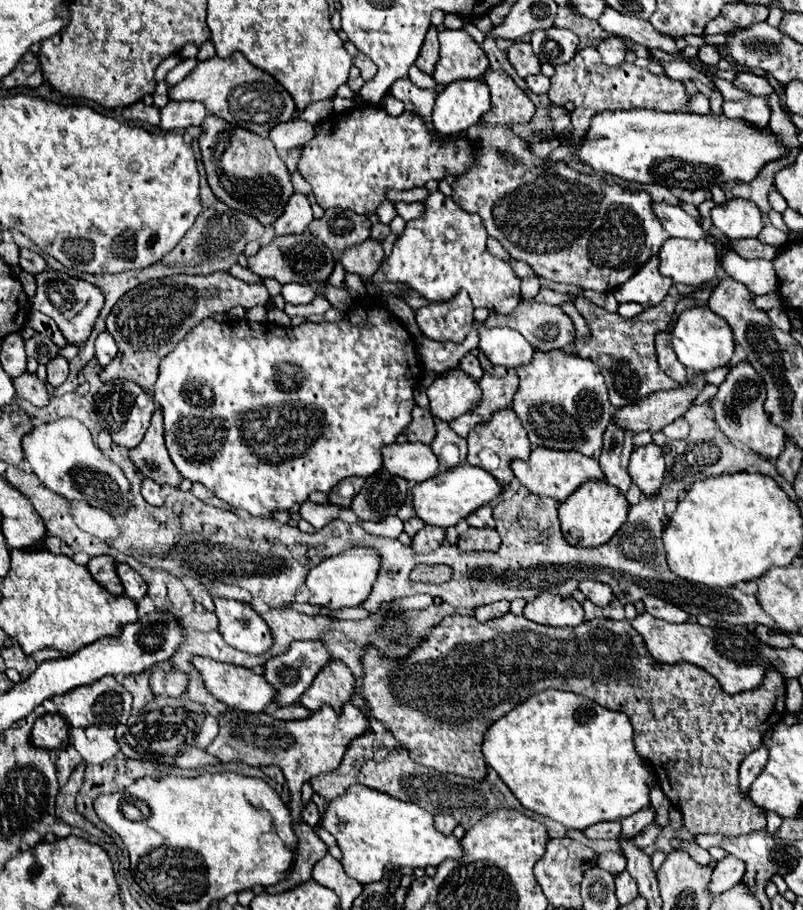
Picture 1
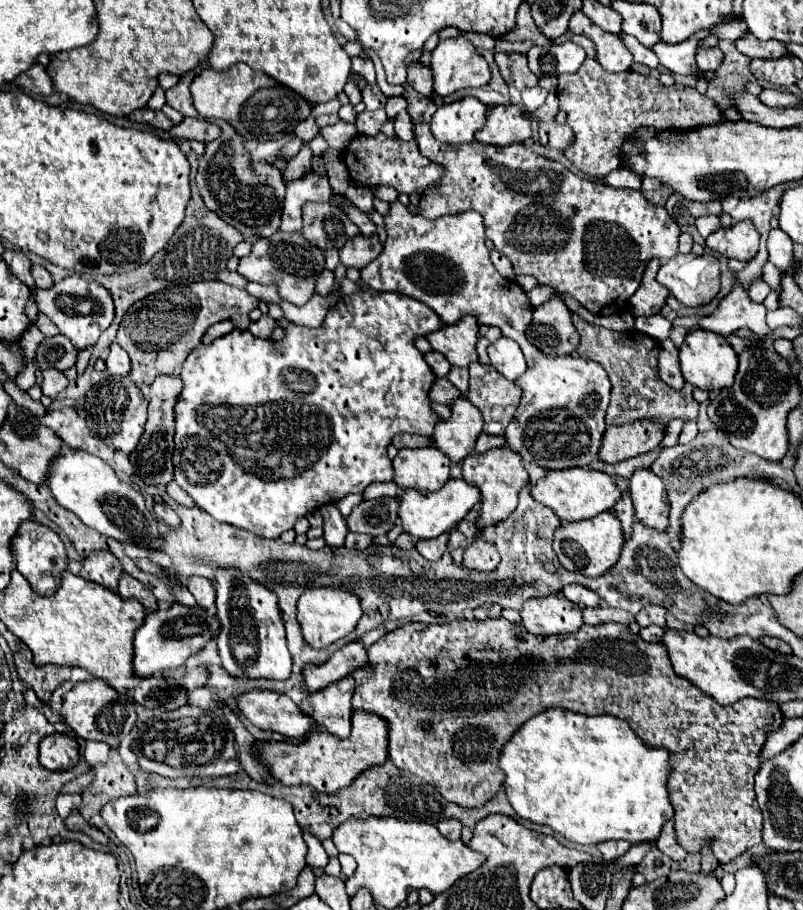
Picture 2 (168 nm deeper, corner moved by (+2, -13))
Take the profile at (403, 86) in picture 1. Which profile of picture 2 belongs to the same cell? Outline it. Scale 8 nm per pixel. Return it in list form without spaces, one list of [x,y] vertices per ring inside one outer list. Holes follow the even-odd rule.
[[[423,121],[413,123],[419,151],[445,167],[441,181],[427,187],[421,193],[419,215],[427,219],[439,219],[443,215],[455,215],[463,211],[479,211],[485,217],[487,237],[495,243],[495,249],[501,251],[513,263],[517,275],[533,275],[539,283],[547,283],[559,291],[573,295],[581,301],[591,313],[605,313],[613,305],[613,313],[627,309],[629,297],[637,291],[645,263],[653,257],[669,261],[677,253],[677,241],[681,229],[669,217],[665,207],[651,205],[641,191],[615,189],[609,185],[595,185],[593,181],[581,179],[579,175],[565,169],[561,163],[551,161],[533,153],[523,145],[483,145],[471,141],[467,145],[443,145],[435,141],[429,125]]]

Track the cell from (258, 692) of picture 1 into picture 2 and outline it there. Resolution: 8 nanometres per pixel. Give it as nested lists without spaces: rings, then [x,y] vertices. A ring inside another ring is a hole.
[[[251,691],[237,697],[241,713],[259,729],[277,731],[285,737],[309,735],[315,721],[305,715],[287,695],[273,691]]]

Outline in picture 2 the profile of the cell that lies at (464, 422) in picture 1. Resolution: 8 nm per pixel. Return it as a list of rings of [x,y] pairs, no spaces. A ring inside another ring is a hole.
[[[481,433],[477,443],[475,443],[475,453],[487,453],[489,449],[499,449],[499,447],[505,447],[505,437]]]

